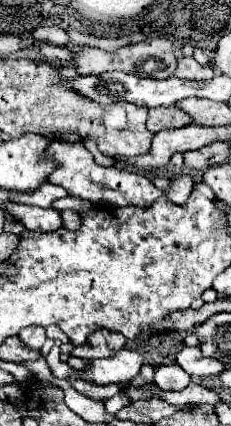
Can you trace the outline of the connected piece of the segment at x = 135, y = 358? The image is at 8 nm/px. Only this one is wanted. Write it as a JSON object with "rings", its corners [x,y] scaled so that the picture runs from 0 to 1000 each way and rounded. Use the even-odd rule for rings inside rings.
{"rings":[[[524,819],[472,843],[394,847],[385,866],[333,880],[403,904],[472,904],[472,899],[558,904],[558,894],[602,880],[610,857],[619,857],[619,838],[602,824]]]}

